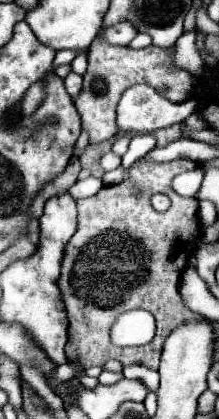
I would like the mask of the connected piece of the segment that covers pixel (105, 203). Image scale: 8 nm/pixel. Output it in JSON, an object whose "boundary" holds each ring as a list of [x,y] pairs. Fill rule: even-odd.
{"boundary":[[[185,158],[171,160],[171,162],[137,160],[131,168],[131,178],[143,190],[141,198],[131,196],[131,186],[129,184],[115,184],[115,186],[103,188],[99,194],[95,194],[91,198],[77,200],[79,224],[77,224],[77,232],[73,234],[73,238],[65,246],[63,270],[61,270],[61,276],[59,276],[57,284],[59,284],[59,290],[61,290],[63,302],[65,302],[65,312],[69,314],[69,358],[81,358],[83,368],[103,366],[105,360],[117,358],[123,366],[147,364],[149,368],[157,370],[159,368],[159,356],[161,356],[163,342],[165,342],[167,334],[171,334],[173,326],[195,318],[195,314],[189,312],[181,302],[179,274],[187,266],[187,258],[189,258],[193,242],[199,234],[199,224],[197,224],[197,206],[199,206],[199,202],[195,198],[183,198],[183,196],[175,194],[173,188],[171,188],[171,180],[177,174],[185,172],[185,170],[193,170],[195,166],[197,166],[195,162],[185,160]],[[155,192],[163,192],[163,194],[169,196],[169,200],[171,200],[169,210],[165,210],[165,212],[153,210],[153,206],[149,202],[149,196],[155,194]],[[131,308],[151,310],[151,314],[157,320],[157,334],[151,340],[151,344],[139,346],[139,348],[119,348],[117,350],[117,346],[111,344],[109,346],[109,356],[107,356],[107,342],[111,342],[109,340],[111,324],[115,322],[117,314],[121,314],[125,310],[131,310]]]}

